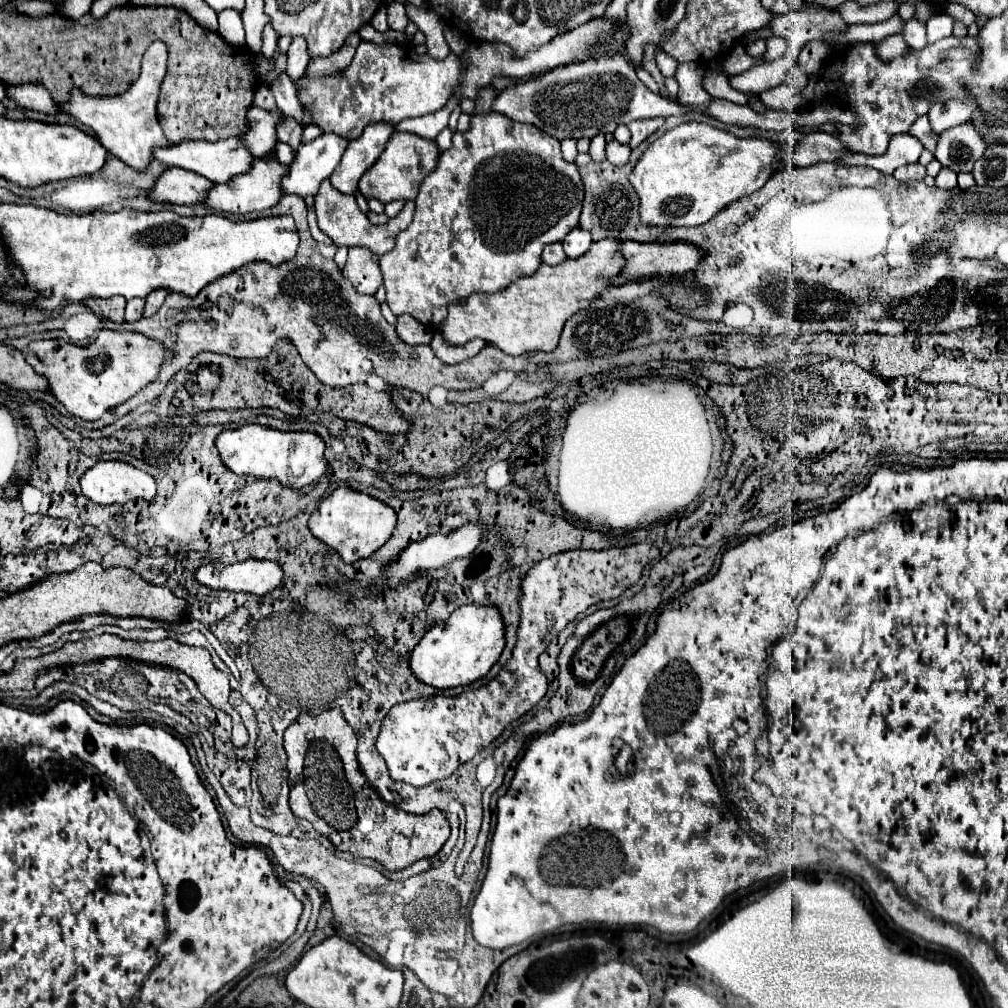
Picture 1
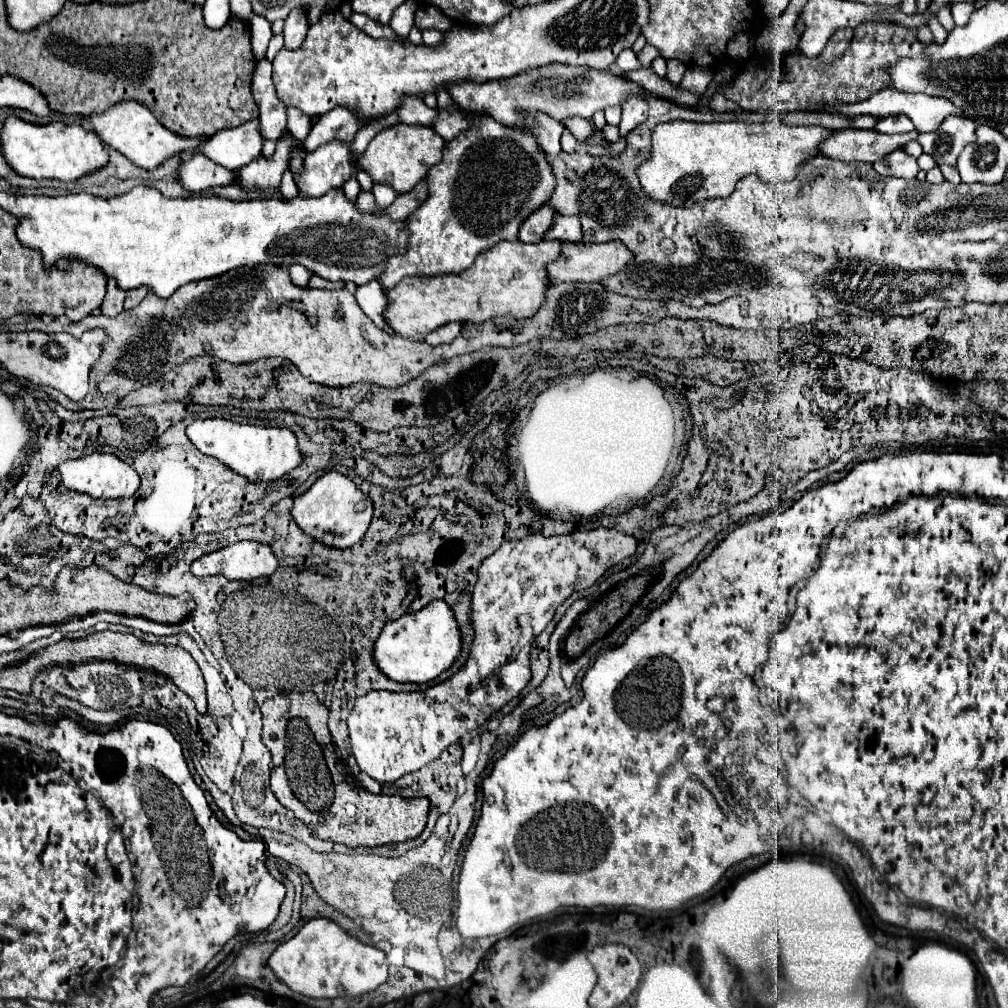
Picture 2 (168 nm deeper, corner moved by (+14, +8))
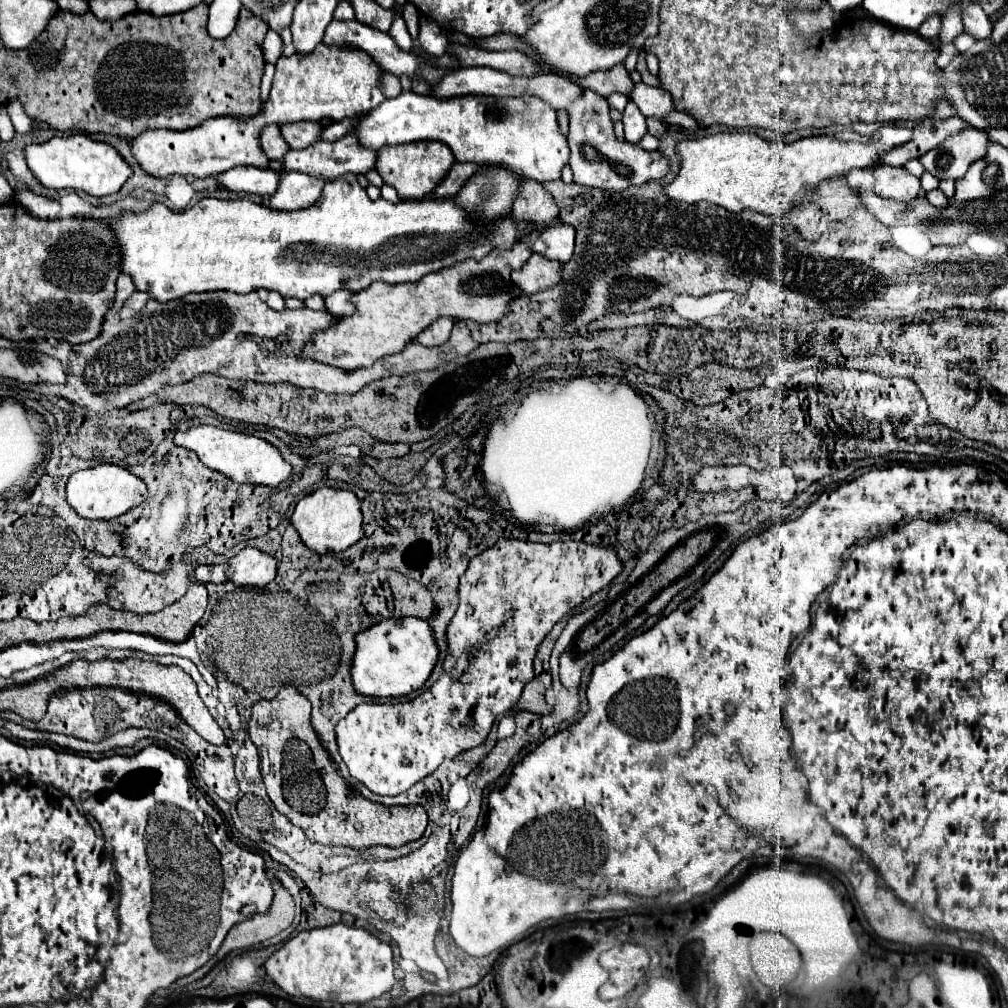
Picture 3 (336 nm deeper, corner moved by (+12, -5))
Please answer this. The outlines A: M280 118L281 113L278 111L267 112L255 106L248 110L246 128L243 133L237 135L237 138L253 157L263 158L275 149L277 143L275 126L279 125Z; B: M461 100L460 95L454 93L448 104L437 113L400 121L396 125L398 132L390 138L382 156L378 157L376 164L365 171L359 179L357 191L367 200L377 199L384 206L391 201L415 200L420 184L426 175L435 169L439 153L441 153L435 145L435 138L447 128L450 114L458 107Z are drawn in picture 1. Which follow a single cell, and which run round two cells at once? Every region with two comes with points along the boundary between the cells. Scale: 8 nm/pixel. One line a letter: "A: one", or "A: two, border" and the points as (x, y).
A: one
B: two, border (398, 131), (412, 132), (434, 140)

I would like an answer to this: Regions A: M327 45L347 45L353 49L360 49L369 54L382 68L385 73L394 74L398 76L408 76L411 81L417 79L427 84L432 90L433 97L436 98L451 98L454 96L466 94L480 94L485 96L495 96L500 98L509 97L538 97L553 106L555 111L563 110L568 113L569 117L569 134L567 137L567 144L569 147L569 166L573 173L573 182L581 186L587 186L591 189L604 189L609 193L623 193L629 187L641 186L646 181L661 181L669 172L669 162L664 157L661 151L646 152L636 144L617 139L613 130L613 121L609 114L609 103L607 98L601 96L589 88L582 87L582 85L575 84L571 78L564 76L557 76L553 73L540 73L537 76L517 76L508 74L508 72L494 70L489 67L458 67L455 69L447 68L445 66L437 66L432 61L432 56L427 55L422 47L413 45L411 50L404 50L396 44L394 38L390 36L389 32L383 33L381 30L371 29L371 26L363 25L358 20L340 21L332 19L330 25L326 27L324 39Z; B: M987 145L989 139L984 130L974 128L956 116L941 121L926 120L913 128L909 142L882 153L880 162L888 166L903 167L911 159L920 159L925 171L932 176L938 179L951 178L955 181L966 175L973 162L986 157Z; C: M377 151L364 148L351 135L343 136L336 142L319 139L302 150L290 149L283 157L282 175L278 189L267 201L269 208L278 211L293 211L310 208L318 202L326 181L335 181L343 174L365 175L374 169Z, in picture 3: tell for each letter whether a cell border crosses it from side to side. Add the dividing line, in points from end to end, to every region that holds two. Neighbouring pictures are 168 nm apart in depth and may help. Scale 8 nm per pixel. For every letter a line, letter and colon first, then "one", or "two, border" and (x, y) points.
A: two, border (453, 69), (442, 79), (432, 90)
B: two, border (968, 126), (961, 127), (940, 145), (926, 151), (919, 158)
C: two, border (282, 173), (288, 171), (311, 173), (315, 176), (320, 176), (325, 181)

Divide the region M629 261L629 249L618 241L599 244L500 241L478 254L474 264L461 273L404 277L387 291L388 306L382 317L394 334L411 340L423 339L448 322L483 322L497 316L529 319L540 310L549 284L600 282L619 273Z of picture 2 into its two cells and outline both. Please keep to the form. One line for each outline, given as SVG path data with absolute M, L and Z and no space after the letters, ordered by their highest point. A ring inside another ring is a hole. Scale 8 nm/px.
M500 241L489 246L475 257L474 264L461 273L445 273L443 275L409 276L387 291L388 306L384 309L382 317L394 334L408 339L423 339L448 322L483 322L492 320L497 316L511 316L515 319L529 319L533 317L544 303L545 294L550 284L545 266L557 258L563 242L539 241L537 243L524 243L523 241Z
M618 241L599 244L563 242L557 258L548 262L545 270L548 272L550 284L561 282L600 282L619 271L631 261L629 249Z

